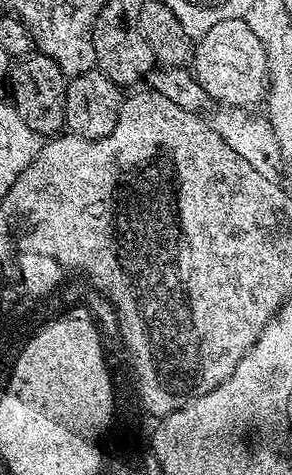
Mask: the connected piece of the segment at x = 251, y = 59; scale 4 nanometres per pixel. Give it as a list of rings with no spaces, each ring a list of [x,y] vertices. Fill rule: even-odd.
[[[244,18],[217,21],[217,25],[195,43],[193,74],[208,100],[216,99],[216,104],[225,107],[255,109],[267,94],[265,49]]]

